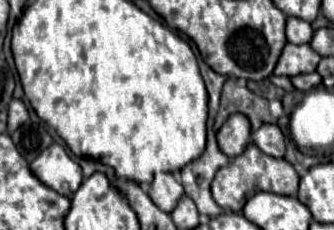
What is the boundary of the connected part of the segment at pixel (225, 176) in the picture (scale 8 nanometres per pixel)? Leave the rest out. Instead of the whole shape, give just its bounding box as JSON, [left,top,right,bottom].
[212,145,298,213]

